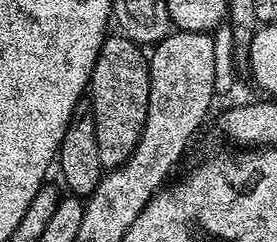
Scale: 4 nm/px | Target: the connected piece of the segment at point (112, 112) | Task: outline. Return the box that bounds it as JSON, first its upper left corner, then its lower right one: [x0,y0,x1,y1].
[87,34,149,169]

